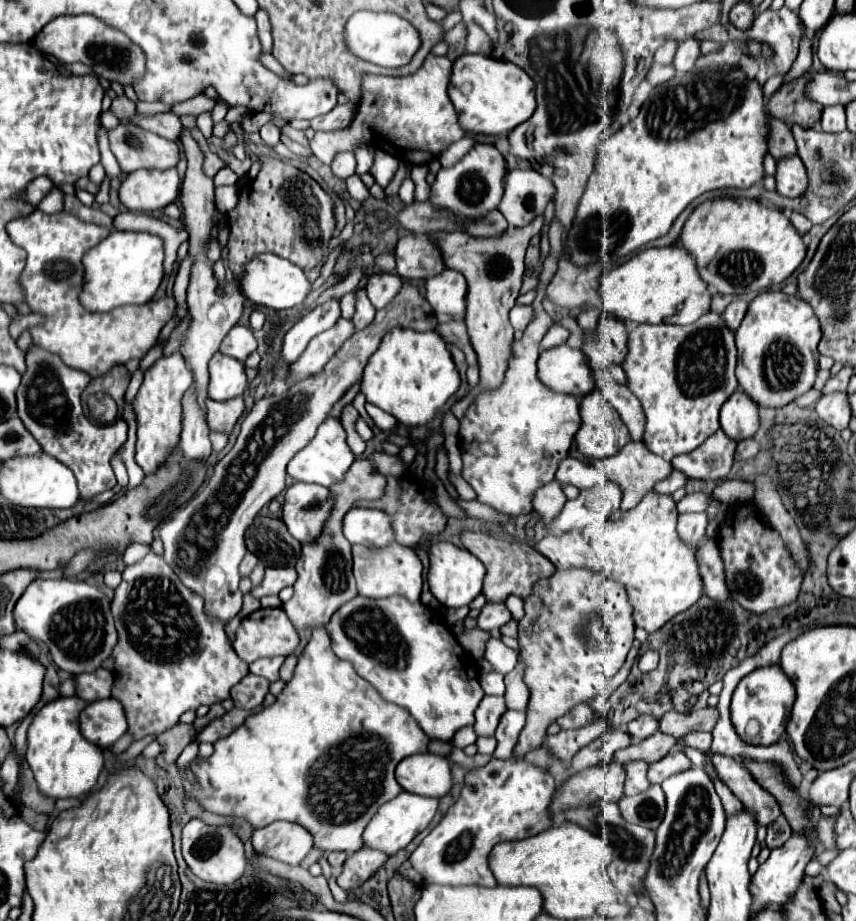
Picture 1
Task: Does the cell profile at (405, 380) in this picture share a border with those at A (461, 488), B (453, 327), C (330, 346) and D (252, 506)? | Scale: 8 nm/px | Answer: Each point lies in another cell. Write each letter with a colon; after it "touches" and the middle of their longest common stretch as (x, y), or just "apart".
A: apart
B: touches (441, 336)
C: apart
D: touches (384, 336)

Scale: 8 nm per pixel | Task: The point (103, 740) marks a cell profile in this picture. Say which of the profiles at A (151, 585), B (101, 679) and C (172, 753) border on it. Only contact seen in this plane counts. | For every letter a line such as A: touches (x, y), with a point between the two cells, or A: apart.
A: touches (123, 708)
B: touches (98, 699)
C: apart

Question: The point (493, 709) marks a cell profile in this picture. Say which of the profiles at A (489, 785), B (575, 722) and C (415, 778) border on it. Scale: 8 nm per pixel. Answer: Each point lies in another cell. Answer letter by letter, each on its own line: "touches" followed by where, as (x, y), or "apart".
A: apart
B: apart
C: apart

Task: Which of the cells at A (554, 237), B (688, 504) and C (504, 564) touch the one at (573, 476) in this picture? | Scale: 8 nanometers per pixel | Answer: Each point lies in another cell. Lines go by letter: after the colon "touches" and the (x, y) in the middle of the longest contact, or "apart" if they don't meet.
A: touches (558, 466)
B: apart
C: apart

